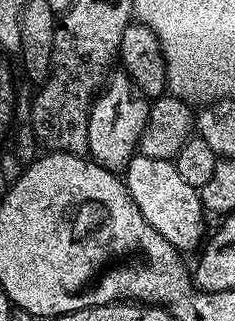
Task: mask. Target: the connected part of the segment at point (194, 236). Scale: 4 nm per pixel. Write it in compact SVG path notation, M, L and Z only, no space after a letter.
M138 154L125 166L124 181L136 208L140 208L140 216L144 216L144 220L148 220L148 224L152 224L152 228L156 228L156 232L160 232L160 236L164 236L164 240L168 240L175 250L197 251L203 245L207 230L206 222L202 219L204 211L199 187L187 184L173 161Z

